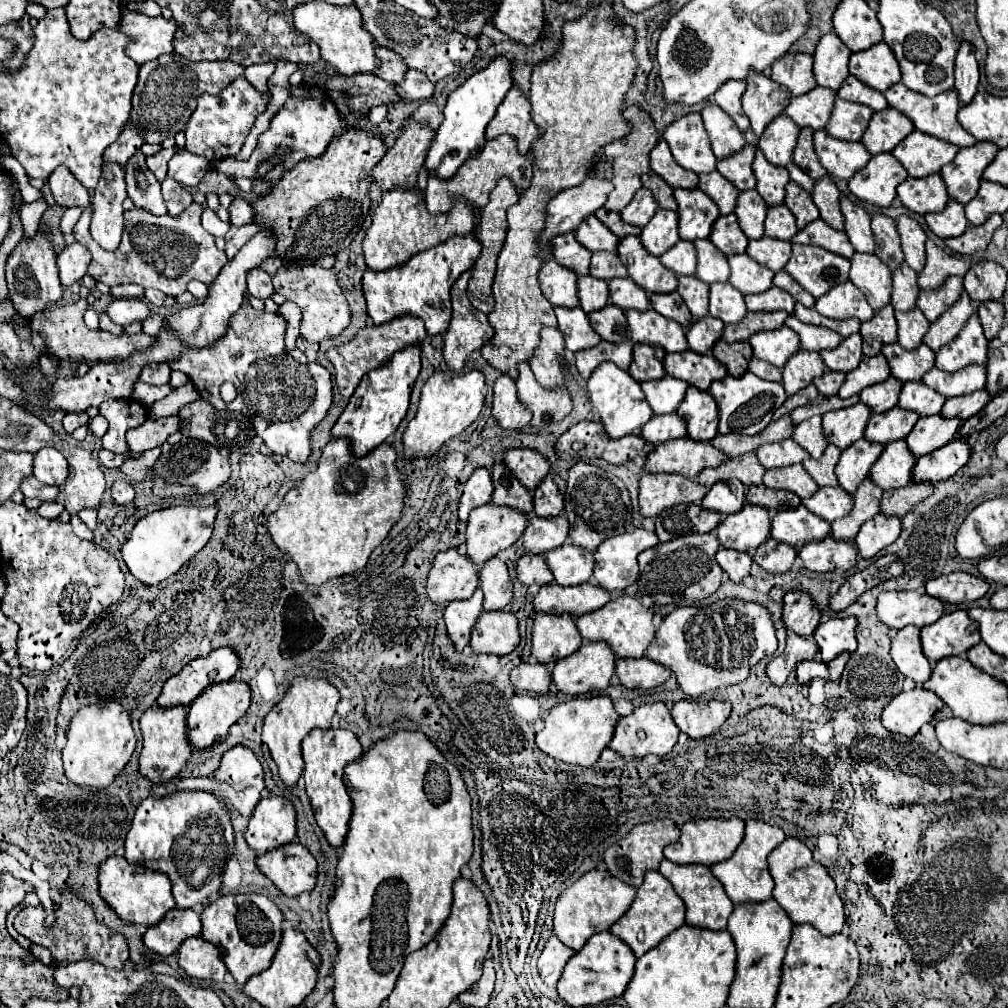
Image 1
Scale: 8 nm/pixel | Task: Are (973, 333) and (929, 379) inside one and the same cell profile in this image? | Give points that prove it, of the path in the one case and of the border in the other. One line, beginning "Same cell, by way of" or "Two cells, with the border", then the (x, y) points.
Two cells, with the border (935, 366), (937, 369), (942, 369), (942, 372), (947, 373), (959, 372), (961, 369), (967, 368), (969, 365), (972, 364), (986, 366)

